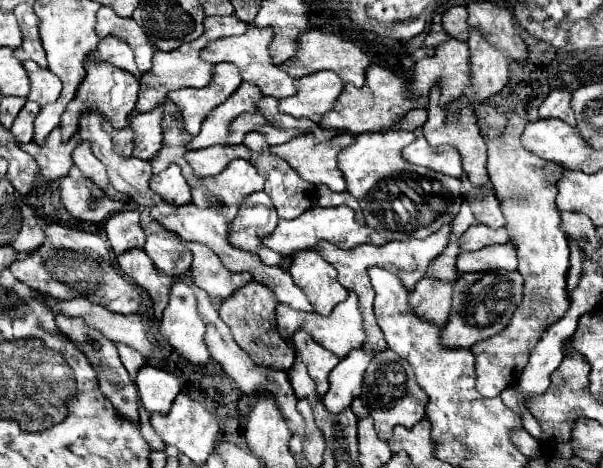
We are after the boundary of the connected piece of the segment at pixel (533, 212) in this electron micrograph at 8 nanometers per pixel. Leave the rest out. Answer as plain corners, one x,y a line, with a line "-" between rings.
507,113
507,119
507,135
503,135
503,139
487,141
487,171
501,203
501,211
507,219
511,243
519,253
519,273
525,279
525,289
523,303
515,309
515,315
507,327
499,335
483,339
471,347
477,361
477,391
483,397
497,397
505,387
517,383
523,367
527,365
531,349
537,345
541,335
565,315
569,307
569,295
565,291
569,247
565,233
561,231
559,209
555,205
557,181
563,177
565,167
547,163
521,145
519,137
527,125
527,119
519,117
517,113

